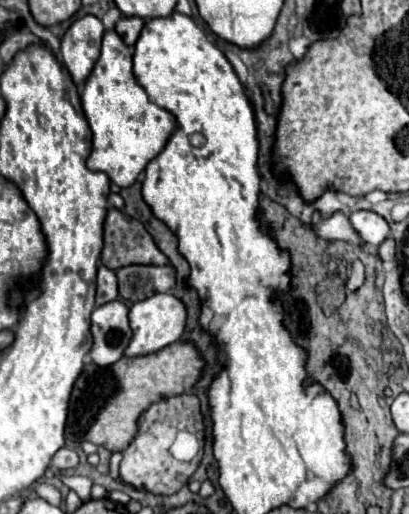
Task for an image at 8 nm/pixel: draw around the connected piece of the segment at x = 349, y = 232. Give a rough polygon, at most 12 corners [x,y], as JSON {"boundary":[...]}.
{"boundary":[[342,212],[310,224],[326,240],[362,246]]}

